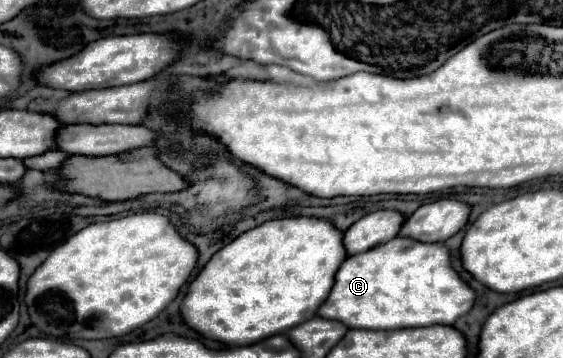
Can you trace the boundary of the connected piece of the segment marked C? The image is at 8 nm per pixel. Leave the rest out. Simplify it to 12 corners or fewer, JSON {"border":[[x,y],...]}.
{"border":[[440,244],[348,256],[318,316],[348,328],[452,326],[474,292]]}

